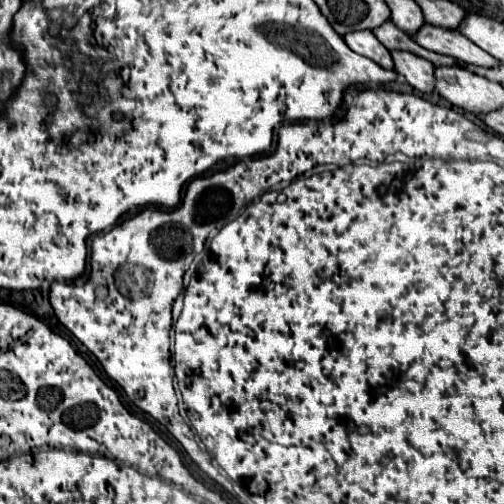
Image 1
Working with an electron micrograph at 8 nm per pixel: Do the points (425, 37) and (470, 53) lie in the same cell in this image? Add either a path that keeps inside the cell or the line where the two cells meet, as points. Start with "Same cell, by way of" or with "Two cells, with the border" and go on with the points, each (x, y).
Same cell, by way of (447, 45)

